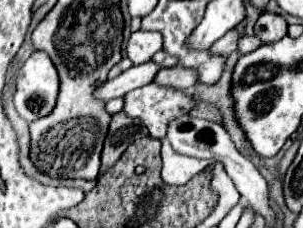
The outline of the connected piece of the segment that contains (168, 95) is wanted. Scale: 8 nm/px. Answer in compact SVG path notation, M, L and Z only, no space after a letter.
M149 83L125 95L123 111L129 117L141 119L153 137L163 139L169 121L187 115L193 107L195 99L189 97L185 91Z

